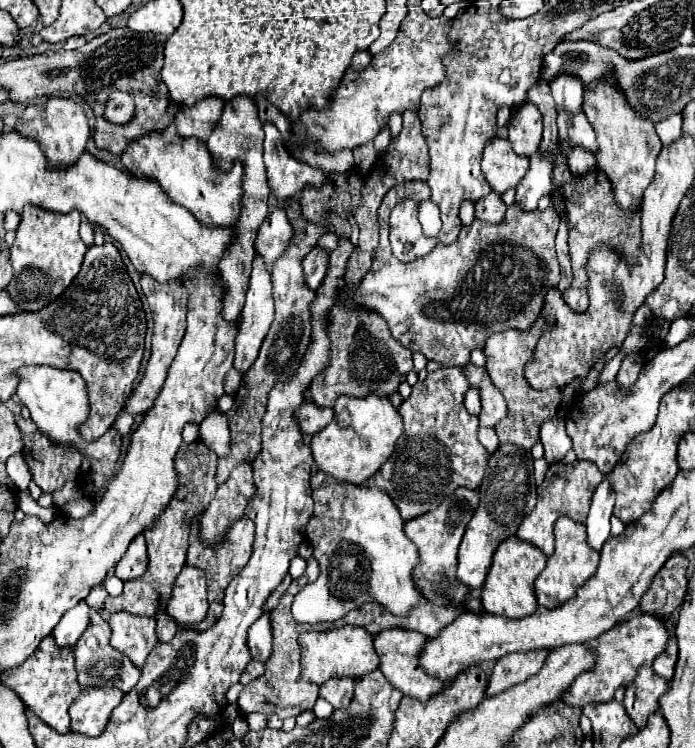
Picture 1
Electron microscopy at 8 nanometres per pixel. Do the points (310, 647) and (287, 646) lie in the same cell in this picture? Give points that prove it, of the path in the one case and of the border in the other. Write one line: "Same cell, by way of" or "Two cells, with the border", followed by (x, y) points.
Two cells, with the border (318, 628), (311, 632), (301, 633), (298, 638), (298, 644), (300, 647), (301, 679), (320, 686)

